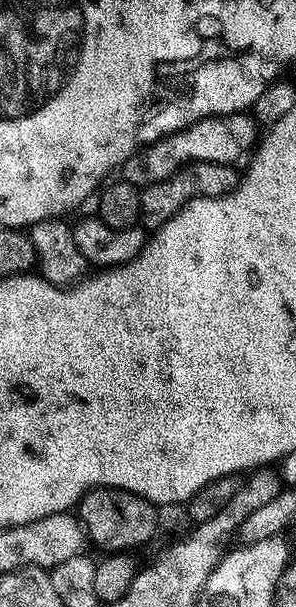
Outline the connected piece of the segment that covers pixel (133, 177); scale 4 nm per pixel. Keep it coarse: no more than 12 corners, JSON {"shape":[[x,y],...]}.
{"shape":[[254,115],[210,116],[134,152],[142,190],[187,164],[235,164],[256,147]]}

